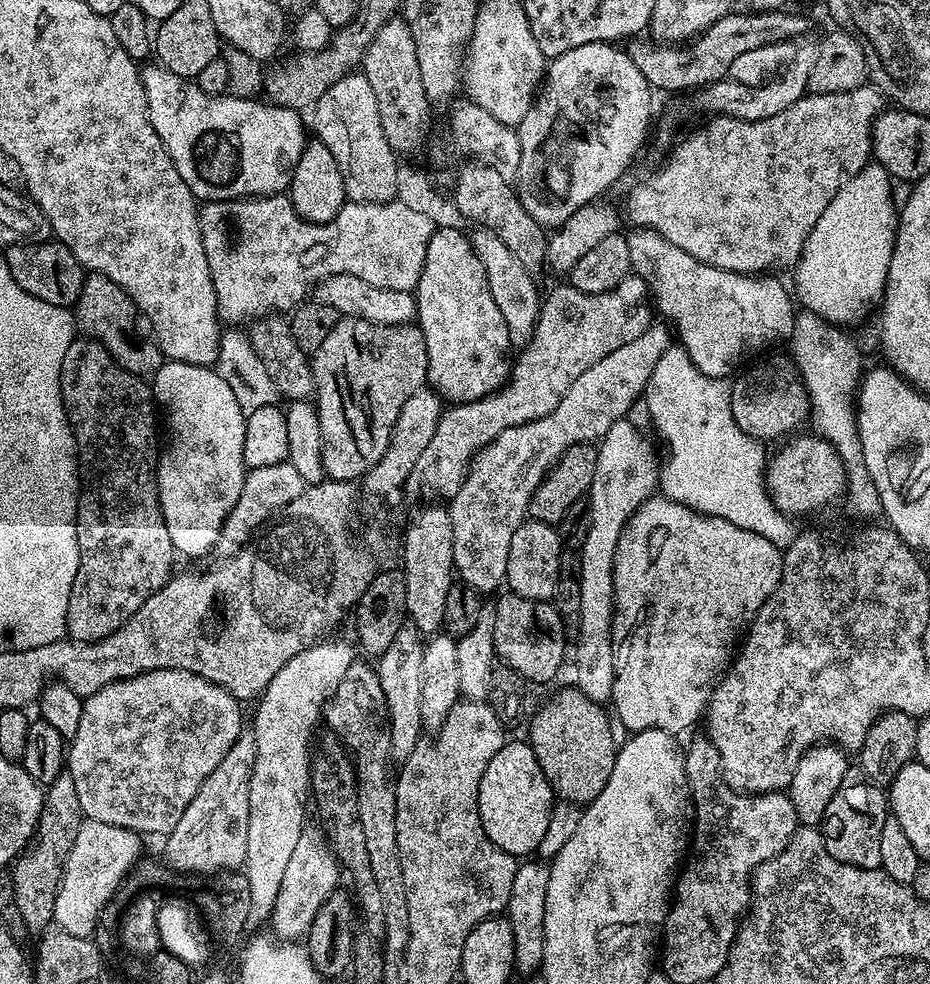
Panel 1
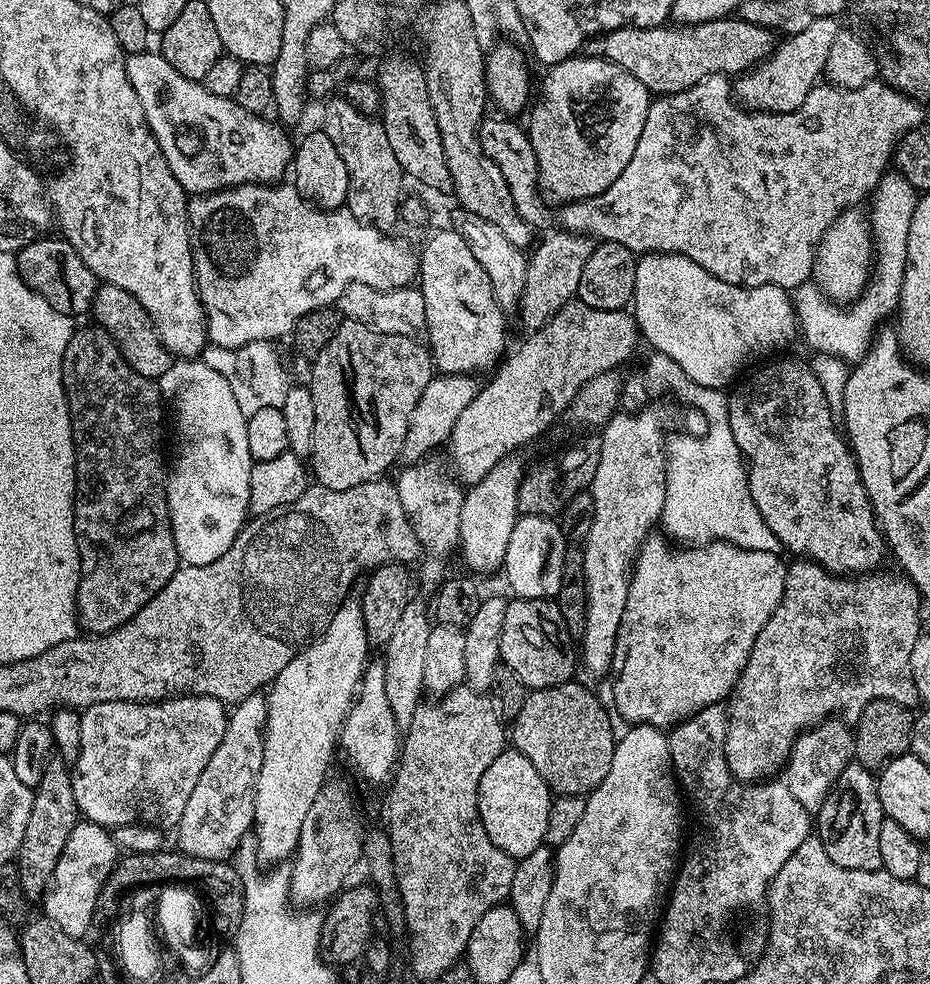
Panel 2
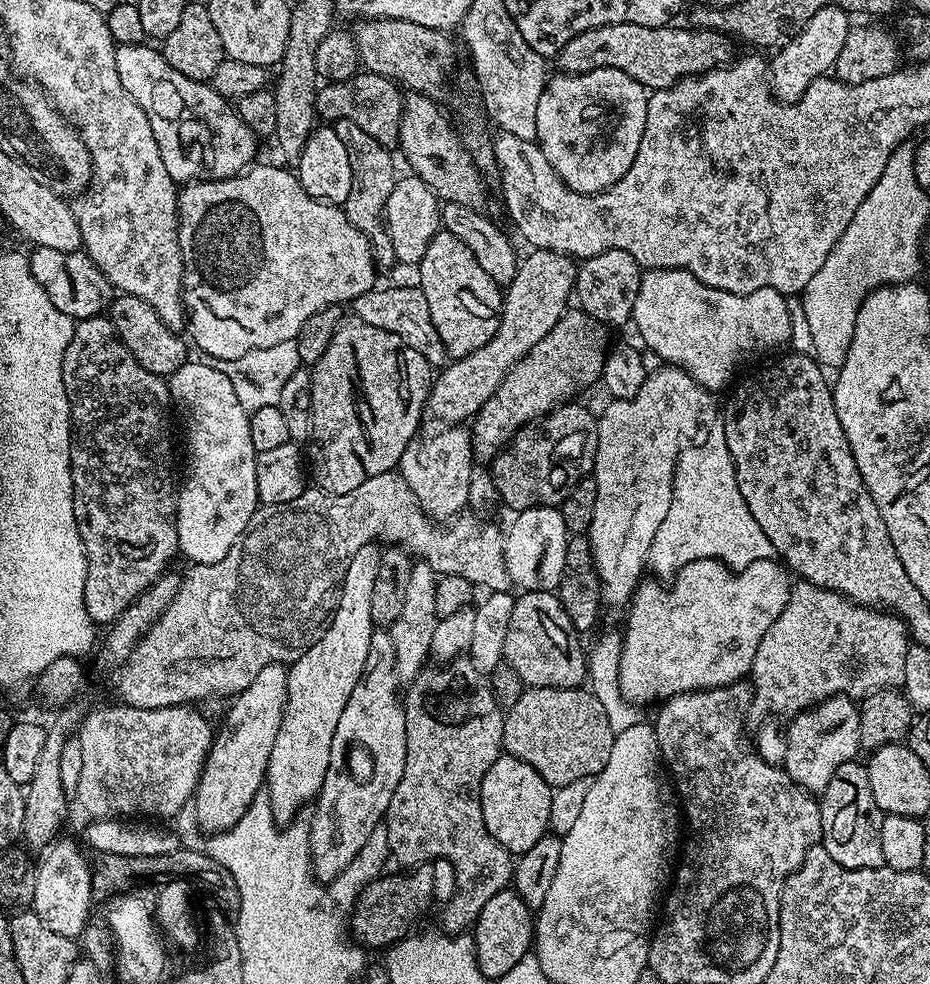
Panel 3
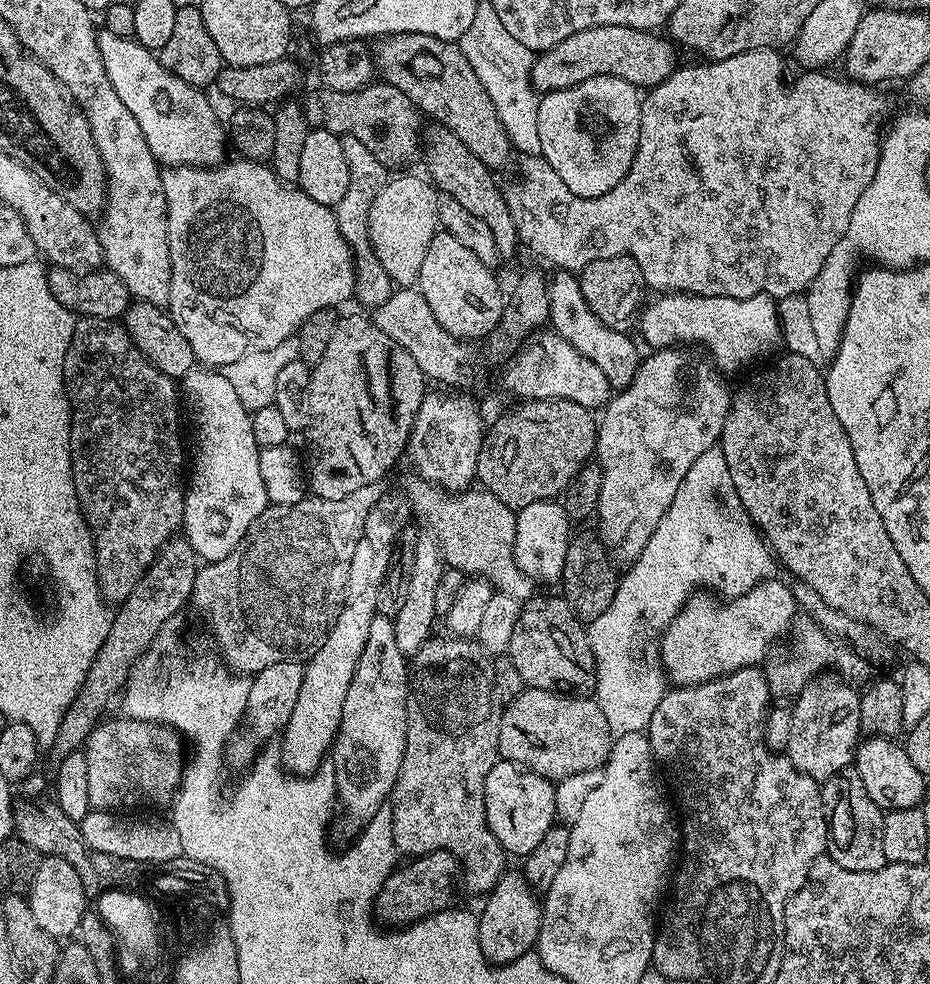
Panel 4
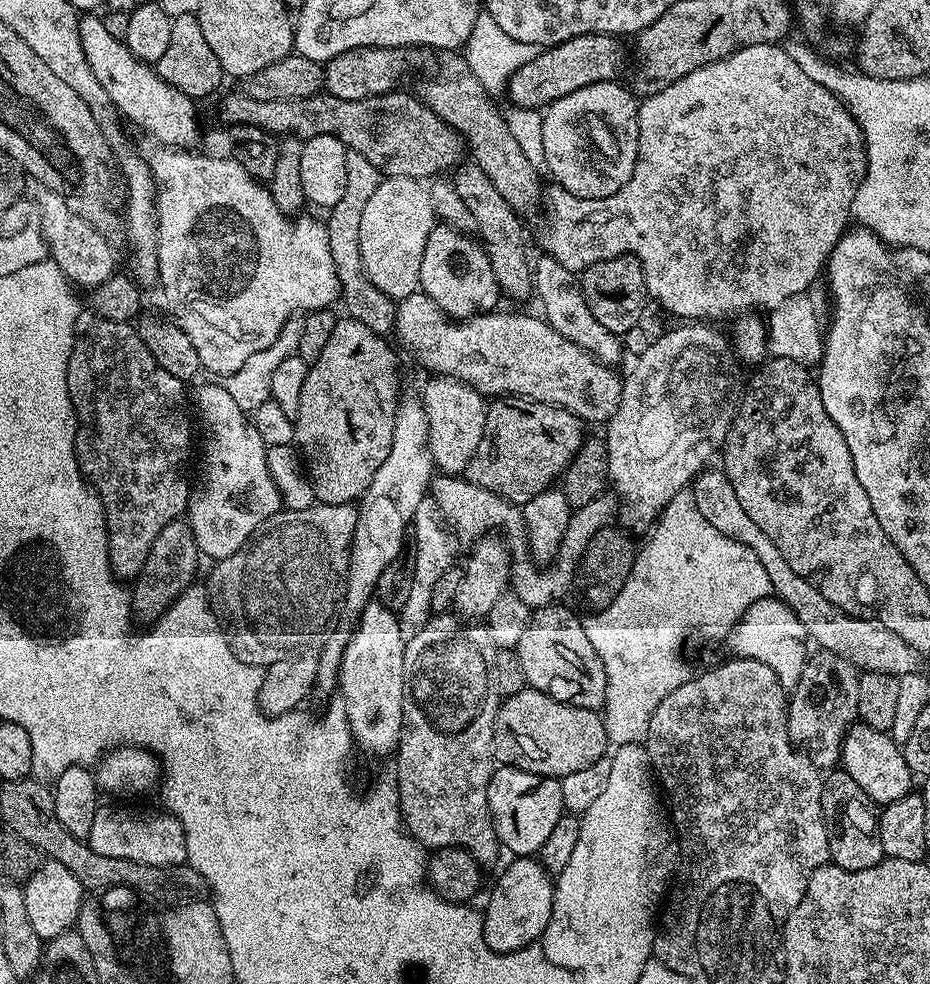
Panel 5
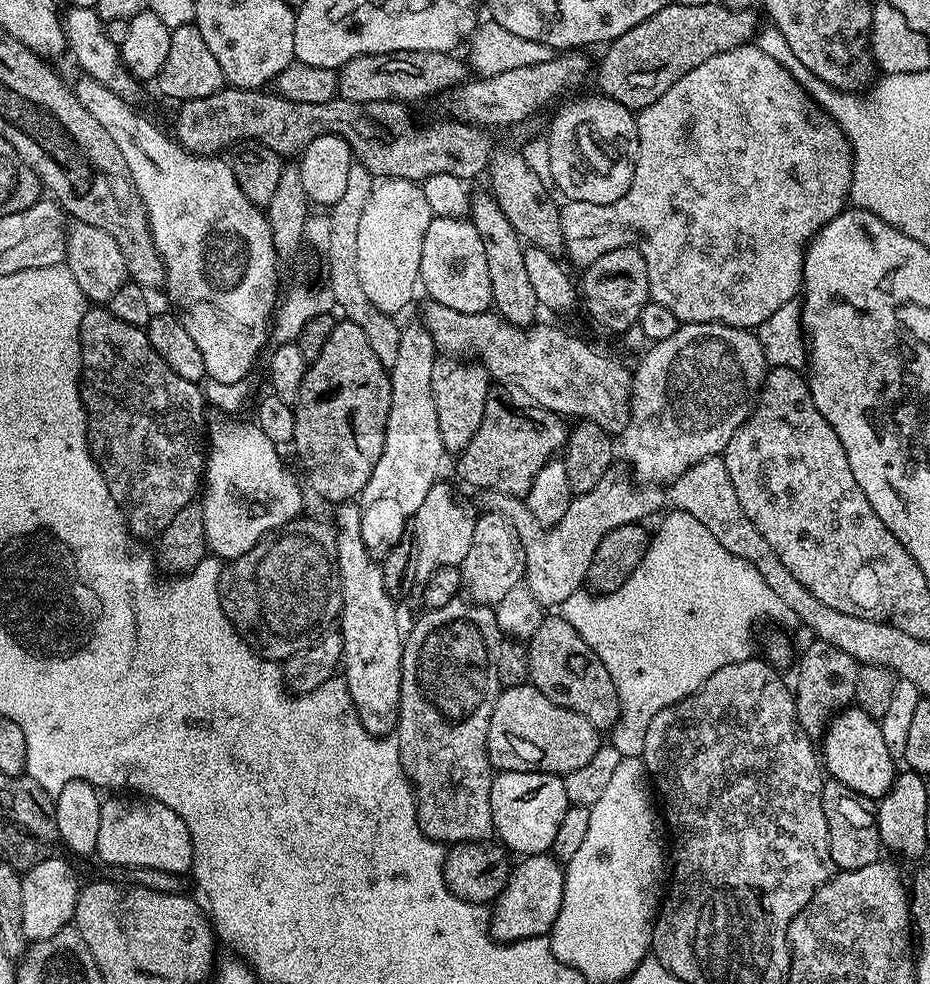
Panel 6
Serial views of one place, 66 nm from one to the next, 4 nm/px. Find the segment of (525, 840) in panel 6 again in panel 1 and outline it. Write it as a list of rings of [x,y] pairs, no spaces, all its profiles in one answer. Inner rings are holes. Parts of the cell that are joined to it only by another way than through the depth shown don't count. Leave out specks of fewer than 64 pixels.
[[[509,739],[490,758],[490,766],[486,766],[486,774],[482,774],[482,782],[478,786],[478,814],[482,818],[482,826],[494,842],[503,852],[509,852],[517,858],[528,858],[539,849],[542,842],[542,834],[546,834],[546,826],[550,823],[550,814],[554,803],[554,793],[546,782],[546,774],[542,774],[542,766],[538,766],[538,758],[534,758],[534,750],[531,744],[523,739]]]

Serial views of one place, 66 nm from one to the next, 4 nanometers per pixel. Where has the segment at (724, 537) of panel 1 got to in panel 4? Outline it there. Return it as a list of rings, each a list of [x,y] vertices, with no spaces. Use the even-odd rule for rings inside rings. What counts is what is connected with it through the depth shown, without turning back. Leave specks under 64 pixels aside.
[[[775,578],[764,580],[746,594],[733,596],[727,602],[721,602],[712,594],[693,594],[676,619],[663,629],[658,659],[665,677],[673,685],[710,682],[734,670],[759,665],[769,655],[768,647],[791,629],[797,616],[798,605],[791,587]]]

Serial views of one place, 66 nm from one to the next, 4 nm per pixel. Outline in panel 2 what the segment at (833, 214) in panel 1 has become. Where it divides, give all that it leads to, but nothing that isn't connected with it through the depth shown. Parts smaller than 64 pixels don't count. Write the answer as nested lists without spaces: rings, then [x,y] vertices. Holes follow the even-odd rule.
[[[851,208],[841,212],[838,219],[827,228],[816,248],[813,281],[827,299],[839,304],[850,304],[856,300],[871,277],[874,262],[871,227],[867,217],[862,217],[858,211]]]

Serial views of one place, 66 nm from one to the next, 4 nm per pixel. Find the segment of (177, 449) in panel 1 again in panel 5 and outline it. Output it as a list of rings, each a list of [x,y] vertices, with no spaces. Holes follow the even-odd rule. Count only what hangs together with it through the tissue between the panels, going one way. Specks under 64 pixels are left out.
[[[227,387],[204,388],[200,397],[195,397],[194,408],[200,411],[200,420],[204,423],[204,460],[208,465],[204,468],[204,481],[200,489],[195,489],[194,495],[189,499],[186,519],[194,530],[194,538],[198,542],[201,553],[205,557],[212,556],[213,561],[224,560],[234,550],[238,550],[249,536],[253,536],[256,528],[266,518],[275,512],[281,511],[282,501],[278,486],[267,469],[267,448],[264,447],[262,438],[258,438],[258,430],[254,430],[251,419],[240,409],[240,404],[232,396]]]

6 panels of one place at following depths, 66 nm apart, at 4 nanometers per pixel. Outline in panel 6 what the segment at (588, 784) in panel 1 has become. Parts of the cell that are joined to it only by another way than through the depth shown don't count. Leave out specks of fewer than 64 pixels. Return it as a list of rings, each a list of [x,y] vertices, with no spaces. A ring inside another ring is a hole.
[[[525,682],[504,688],[494,702],[486,734],[488,760],[496,772],[552,772],[565,777],[594,758],[602,746],[600,736],[601,729],[595,728],[588,717],[558,706],[531,682]]]

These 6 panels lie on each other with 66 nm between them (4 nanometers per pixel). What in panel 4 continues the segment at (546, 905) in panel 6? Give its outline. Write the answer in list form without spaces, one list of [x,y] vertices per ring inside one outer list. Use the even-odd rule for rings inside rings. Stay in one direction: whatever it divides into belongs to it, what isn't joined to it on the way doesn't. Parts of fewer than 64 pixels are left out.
[[[505,871],[500,881],[487,893],[484,909],[479,909],[478,942],[482,946],[482,954],[492,964],[509,964],[518,958],[529,955],[535,949],[537,940],[540,939],[540,923],[544,917],[541,901],[537,893],[526,882],[526,878],[519,871]]]

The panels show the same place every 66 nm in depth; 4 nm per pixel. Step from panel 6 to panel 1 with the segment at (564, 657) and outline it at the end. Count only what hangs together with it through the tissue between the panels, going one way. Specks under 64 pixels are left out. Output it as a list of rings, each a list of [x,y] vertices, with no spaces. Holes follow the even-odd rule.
[[[507,594],[494,604],[494,646],[496,655],[525,681],[544,684],[560,672],[564,664],[564,623],[555,603]]]

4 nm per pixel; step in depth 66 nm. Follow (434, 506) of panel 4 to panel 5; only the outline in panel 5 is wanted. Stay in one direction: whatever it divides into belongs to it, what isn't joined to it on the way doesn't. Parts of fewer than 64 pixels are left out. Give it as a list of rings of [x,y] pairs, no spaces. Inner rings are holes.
[[[456,474],[433,475],[430,496],[457,541],[475,542],[481,536],[495,533],[498,530],[509,549],[516,550],[516,548],[525,547],[528,530],[524,526],[521,505],[512,504],[509,500],[502,499],[496,492],[490,491],[489,488],[472,484],[466,478],[461,478]],[[603,494],[594,498],[594,502],[586,502],[586,506],[575,509],[566,526],[566,534],[560,543],[560,549],[556,551],[554,559],[547,566],[538,566],[537,561],[531,555],[516,556],[512,562],[512,575],[510,577],[510,591],[530,609],[544,608],[548,604],[563,601],[564,595],[569,595],[576,578],[576,568],[580,565],[582,554],[586,546],[590,544],[590,538],[598,534],[598,530],[609,527],[613,523],[618,512],[618,504],[611,495]]]

